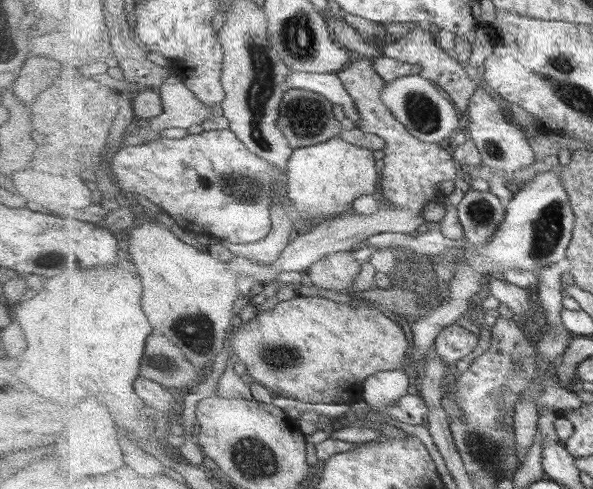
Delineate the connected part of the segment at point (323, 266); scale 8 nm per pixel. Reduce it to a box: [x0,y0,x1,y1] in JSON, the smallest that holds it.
[306,250,363,295]

